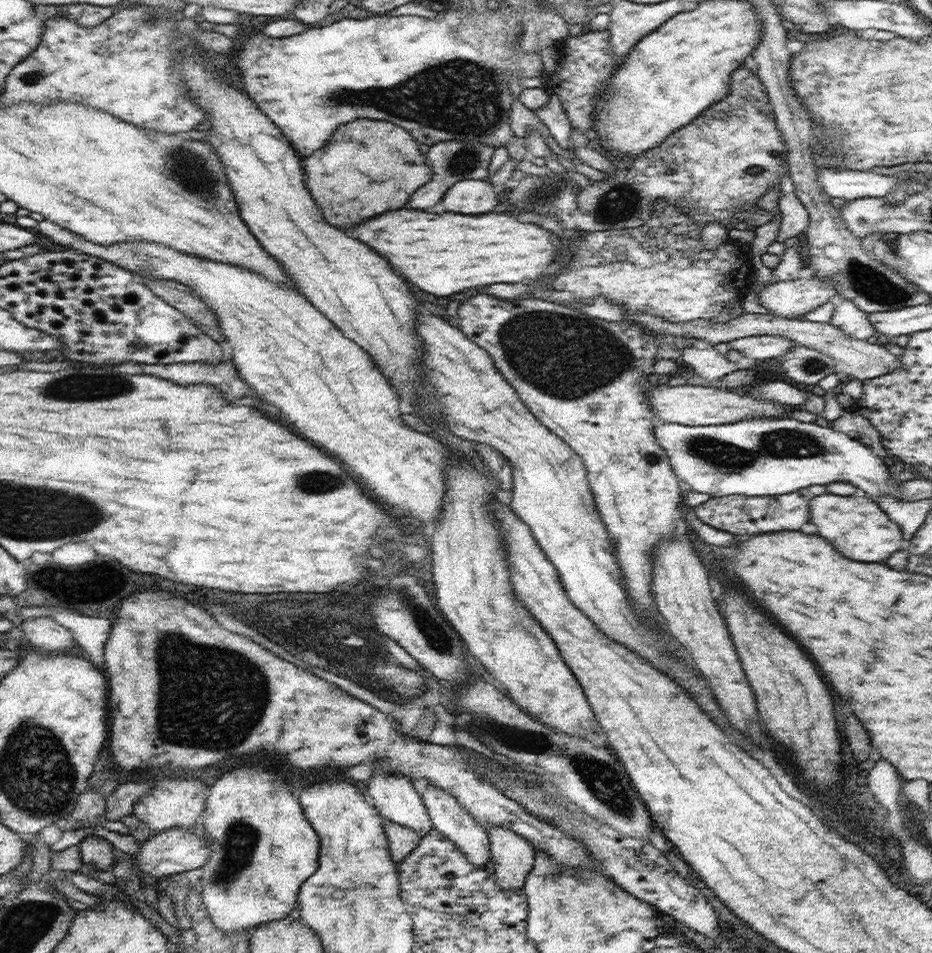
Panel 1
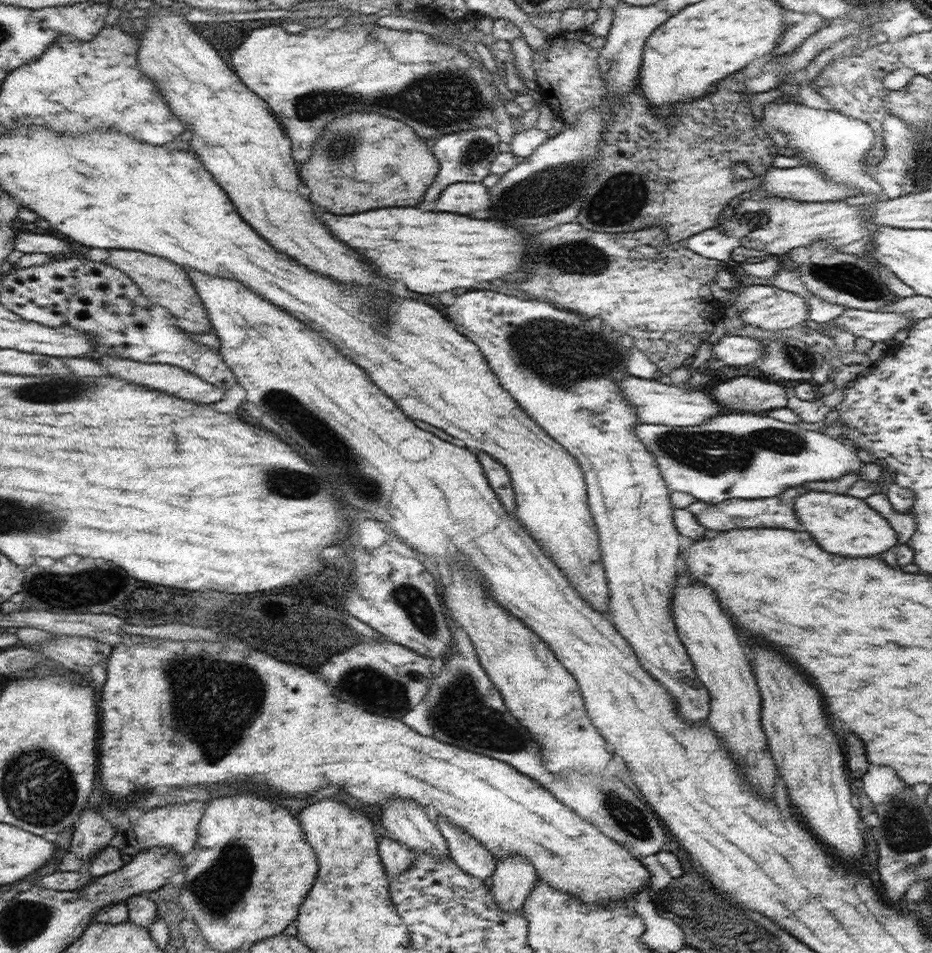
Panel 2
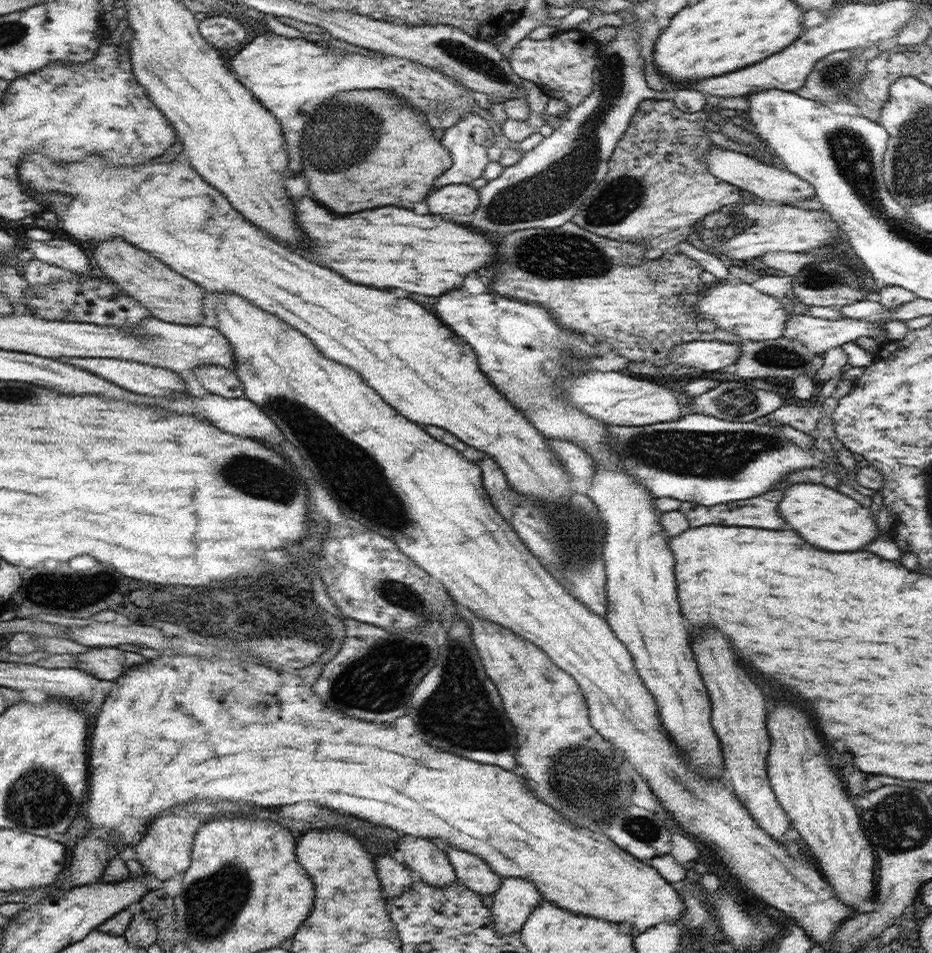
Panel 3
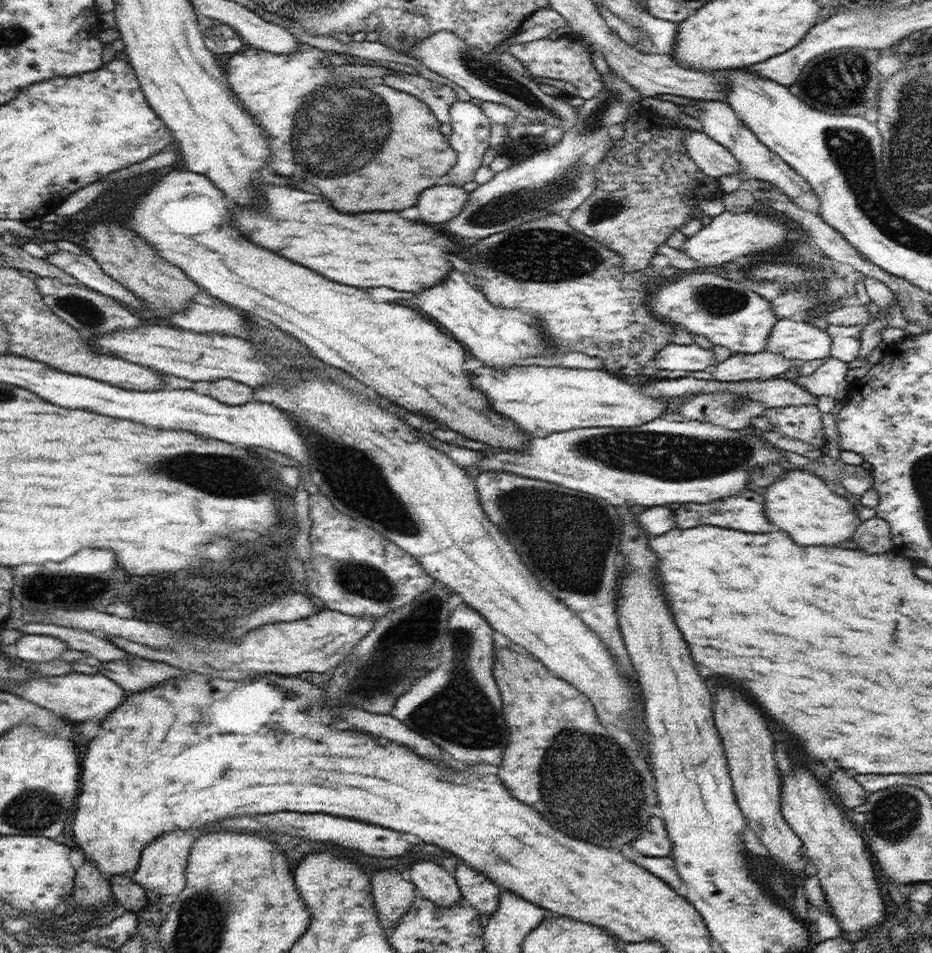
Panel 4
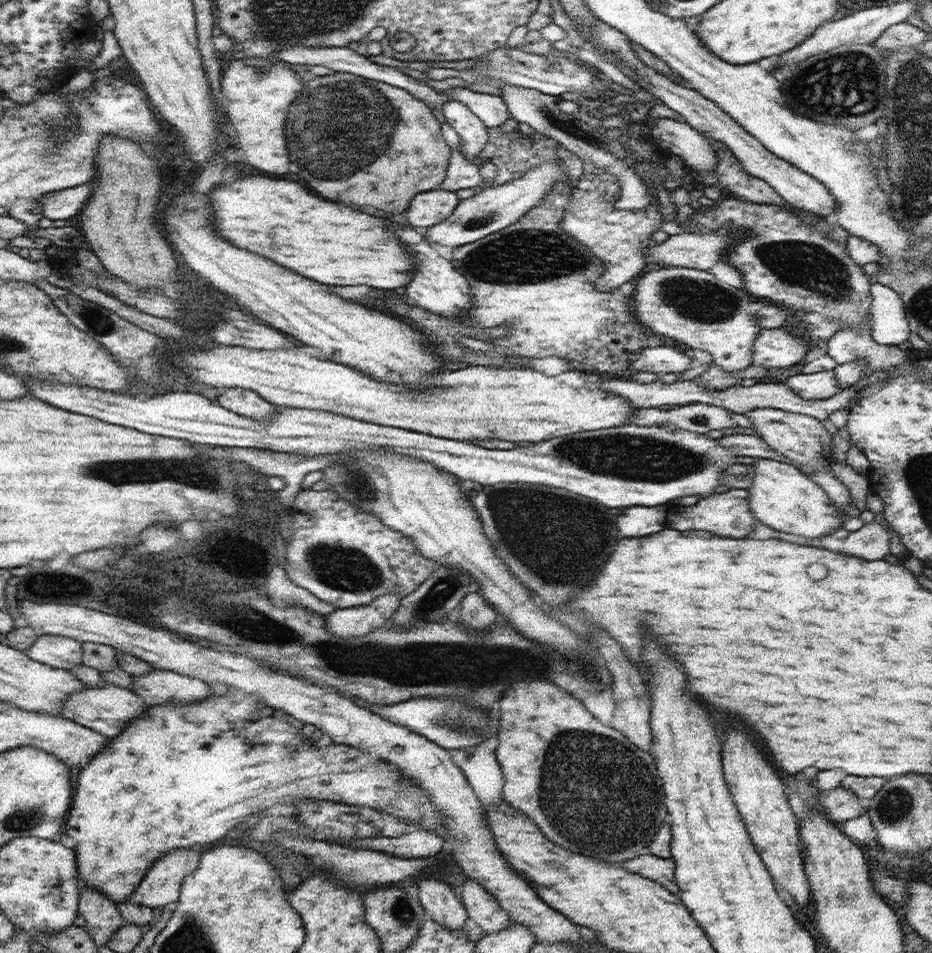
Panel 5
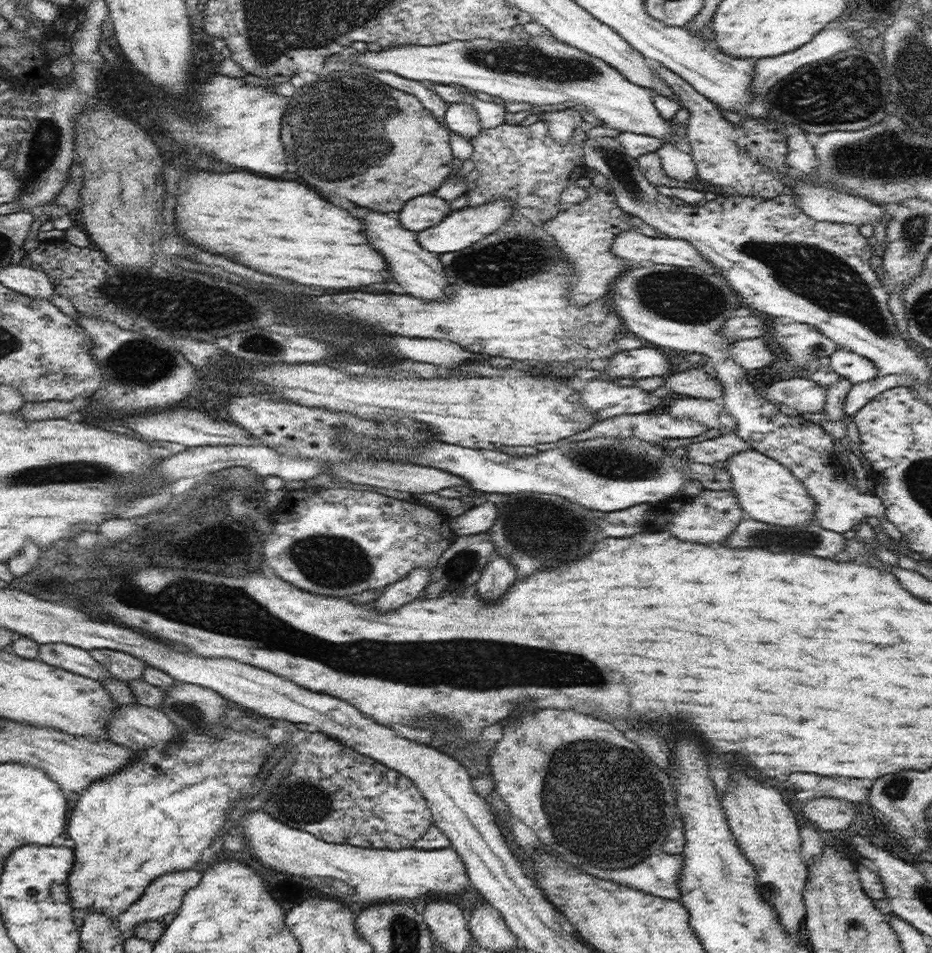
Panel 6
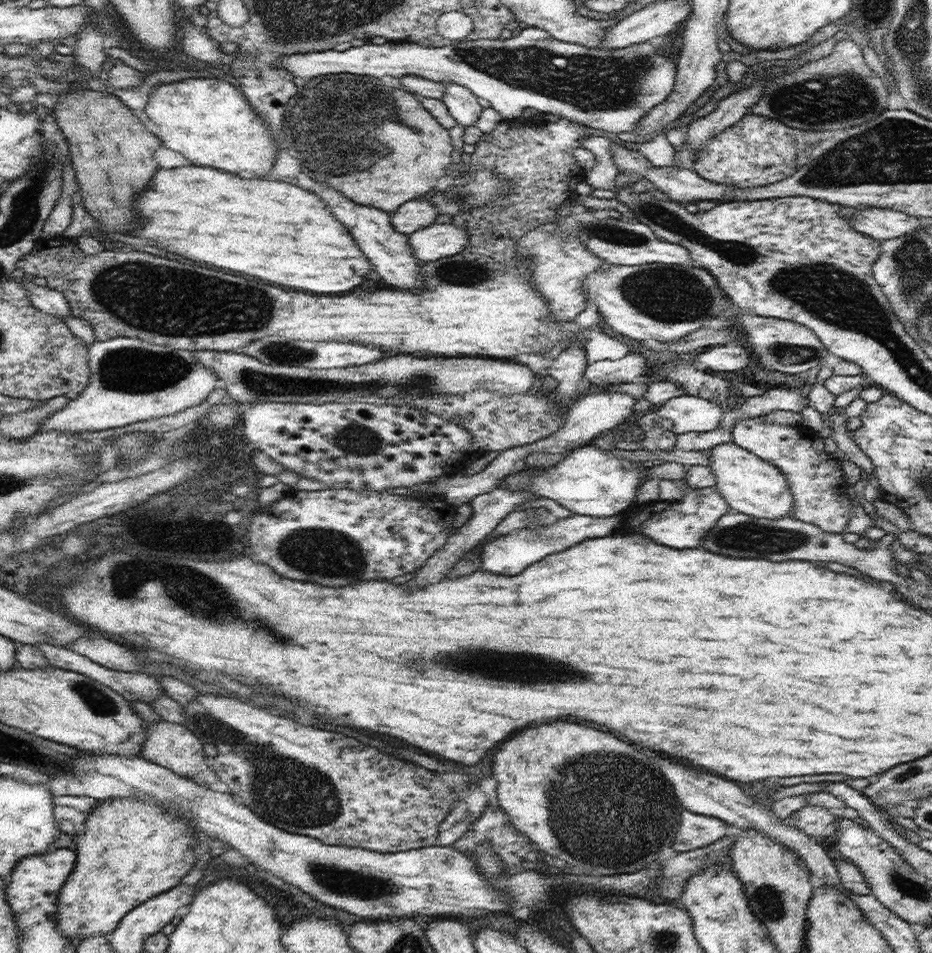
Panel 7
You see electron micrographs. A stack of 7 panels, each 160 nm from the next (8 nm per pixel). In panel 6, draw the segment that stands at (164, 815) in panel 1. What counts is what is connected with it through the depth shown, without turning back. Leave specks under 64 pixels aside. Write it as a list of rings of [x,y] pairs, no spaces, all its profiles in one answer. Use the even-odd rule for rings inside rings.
[[[193,867],[155,878],[144,894],[117,918],[123,936],[134,935],[133,931],[141,922],[175,914],[180,910],[185,894],[198,886],[202,875],[198,868]]]

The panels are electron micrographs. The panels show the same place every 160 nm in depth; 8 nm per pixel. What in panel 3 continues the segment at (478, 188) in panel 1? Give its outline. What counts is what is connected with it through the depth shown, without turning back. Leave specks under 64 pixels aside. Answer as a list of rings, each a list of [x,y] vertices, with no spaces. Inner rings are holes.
[[[466,184],[442,186],[426,200],[430,214],[440,214],[446,220],[450,214],[458,214],[458,216],[472,214],[478,202],[480,202],[480,194]]]

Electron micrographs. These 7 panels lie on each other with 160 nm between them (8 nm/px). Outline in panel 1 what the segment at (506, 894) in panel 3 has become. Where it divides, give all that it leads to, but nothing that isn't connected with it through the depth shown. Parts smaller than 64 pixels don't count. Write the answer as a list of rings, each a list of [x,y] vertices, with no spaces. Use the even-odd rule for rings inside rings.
[[[491,825],[487,830],[491,844],[490,868],[495,874],[497,885],[502,890],[523,888],[528,873],[533,869],[536,850],[519,834],[503,826]]]

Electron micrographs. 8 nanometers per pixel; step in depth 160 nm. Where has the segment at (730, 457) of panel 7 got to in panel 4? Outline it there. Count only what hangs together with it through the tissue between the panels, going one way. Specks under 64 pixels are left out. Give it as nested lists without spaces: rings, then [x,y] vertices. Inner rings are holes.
[[[790,469],[776,479],[770,488],[766,488],[764,512],[768,520],[780,530],[788,532],[792,540],[800,546],[838,546],[850,540],[860,524],[860,518],[852,506],[853,502],[846,500],[851,497],[839,496],[832,491],[831,485],[826,486],[824,482],[808,470]]]

